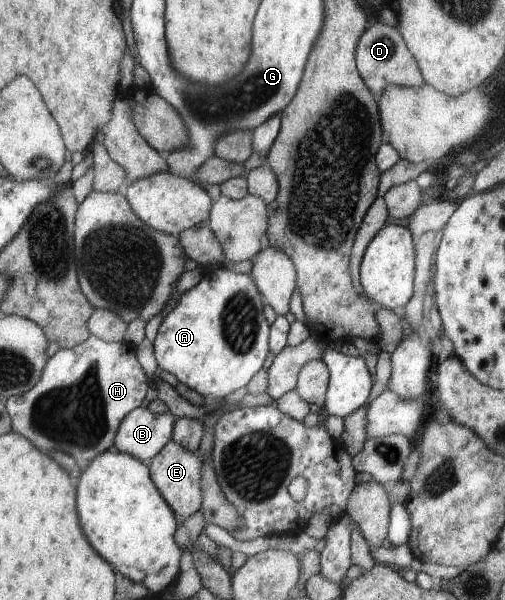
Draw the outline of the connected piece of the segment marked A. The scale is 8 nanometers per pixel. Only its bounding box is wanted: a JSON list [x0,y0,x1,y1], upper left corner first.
[153,267,269,397]

